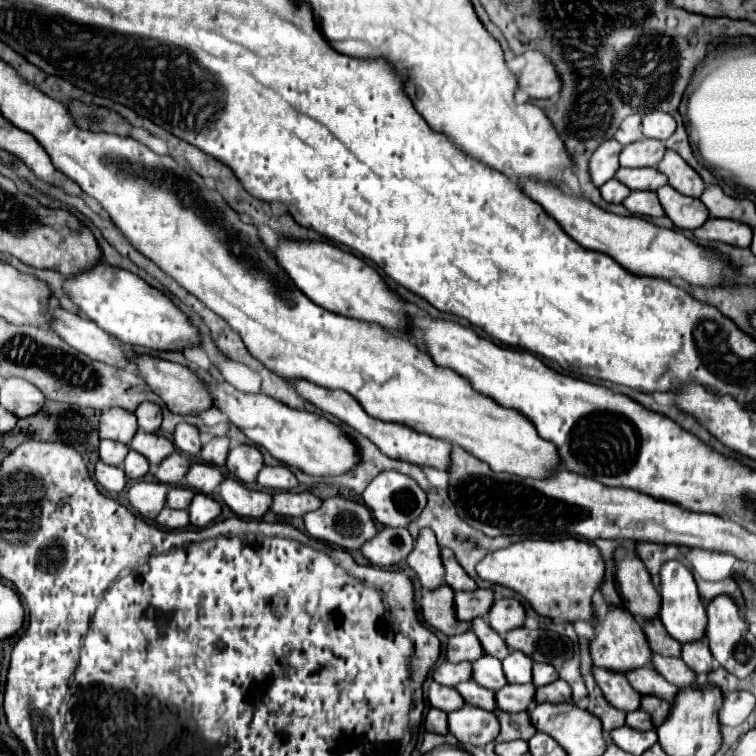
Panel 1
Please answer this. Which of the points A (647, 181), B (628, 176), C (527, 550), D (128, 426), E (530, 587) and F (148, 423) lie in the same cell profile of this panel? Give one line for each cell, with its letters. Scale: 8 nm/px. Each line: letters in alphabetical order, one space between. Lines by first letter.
A B
C E
D
F

